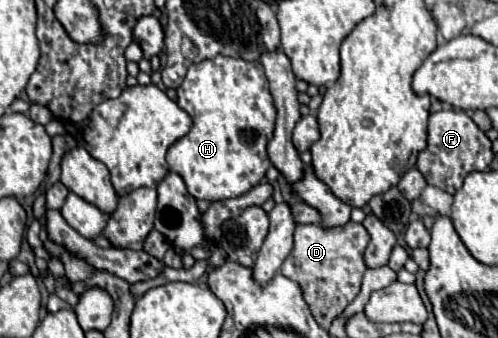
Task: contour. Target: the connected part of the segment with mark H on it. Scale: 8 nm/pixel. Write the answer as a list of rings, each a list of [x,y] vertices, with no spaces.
[[[217,56],[213,60],[191,64],[183,84],[177,88],[177,104],[193,118],[193,126],[183,138],[169,146],[167,164],[183,178],[191,196],[195,196],[197,200],[217,202],[241,196],[255,184],[259,184],[259,180],[271,166],[267,158],[267,144],[273,138],[275,128],[275,106],[269,94],[269,82],[259,62]]]

